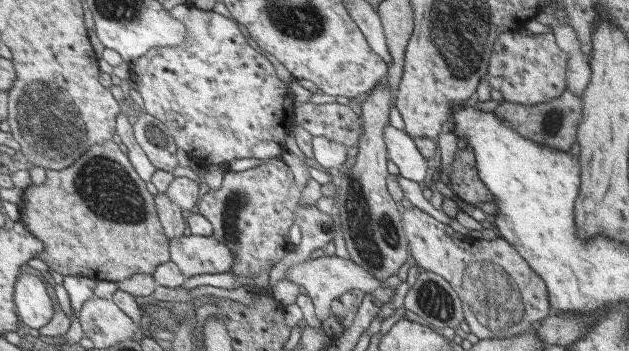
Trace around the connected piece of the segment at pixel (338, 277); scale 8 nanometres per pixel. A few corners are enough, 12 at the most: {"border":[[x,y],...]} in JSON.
{"border":[[334,255],[289,265],[319,321],[343,292],[383,285],[351,259]]}

